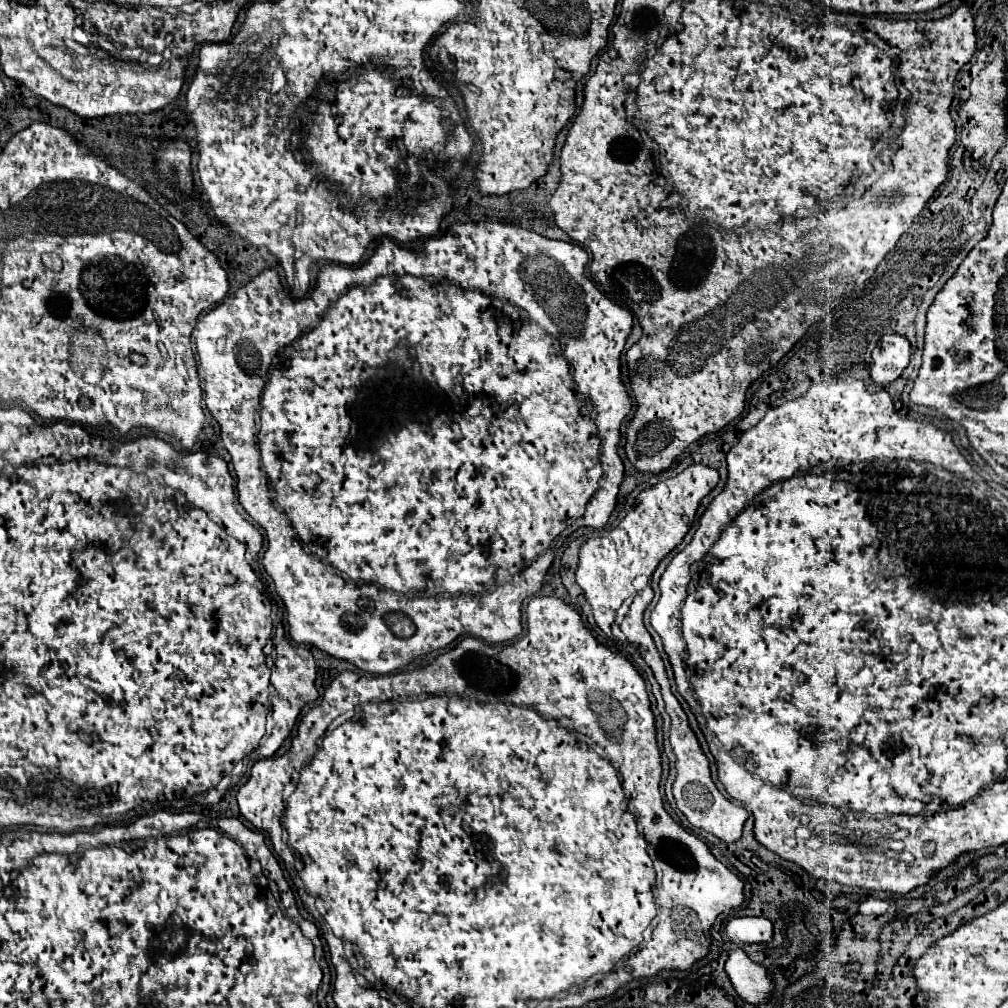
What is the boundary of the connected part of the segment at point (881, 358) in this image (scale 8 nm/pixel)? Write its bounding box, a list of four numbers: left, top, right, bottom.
[870,334,912,384]

